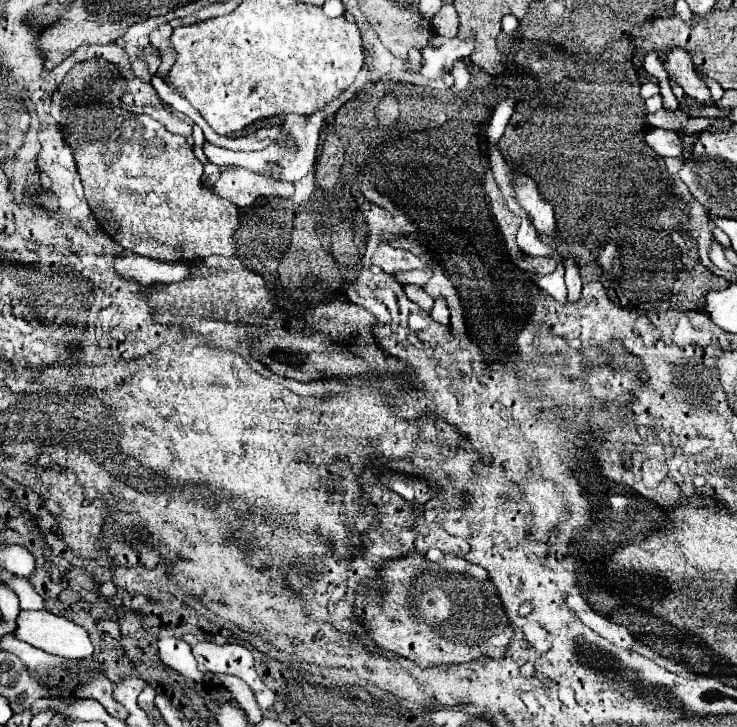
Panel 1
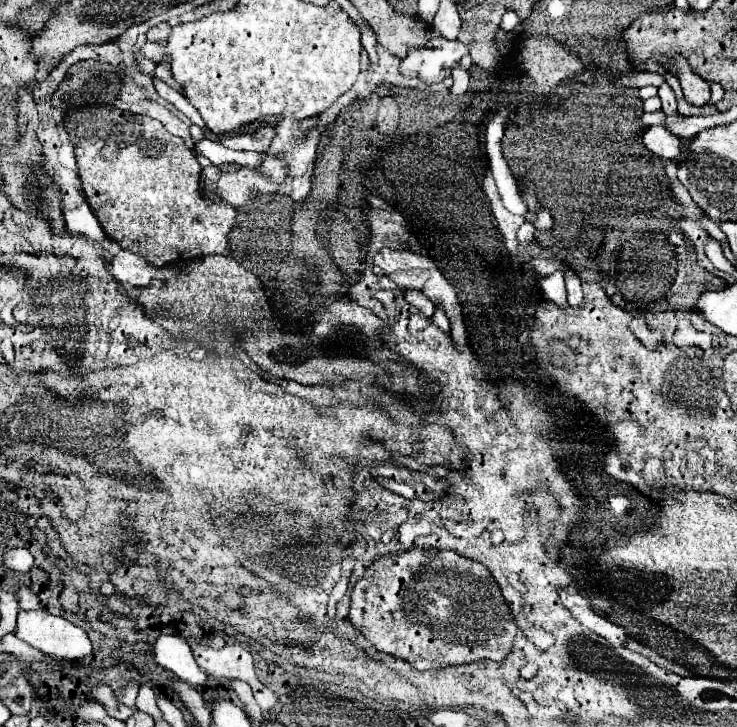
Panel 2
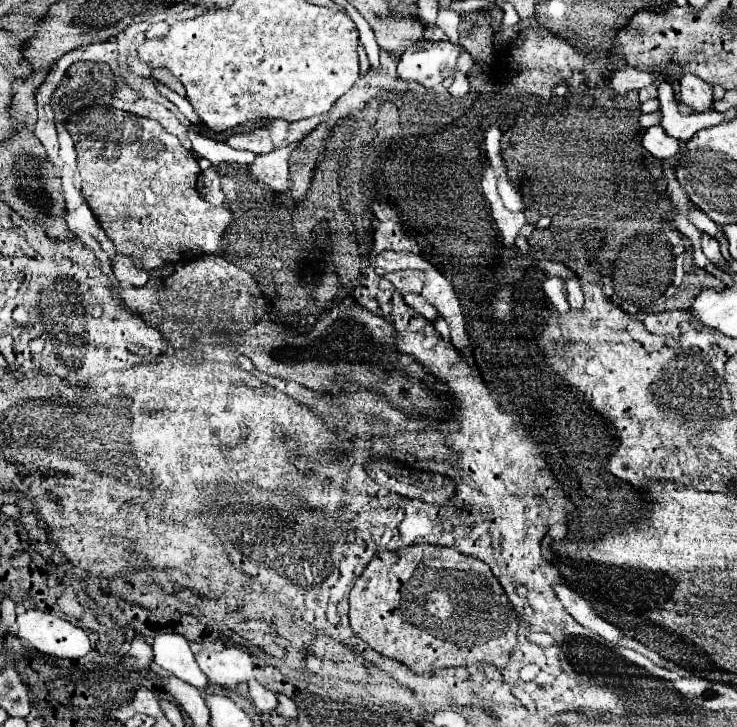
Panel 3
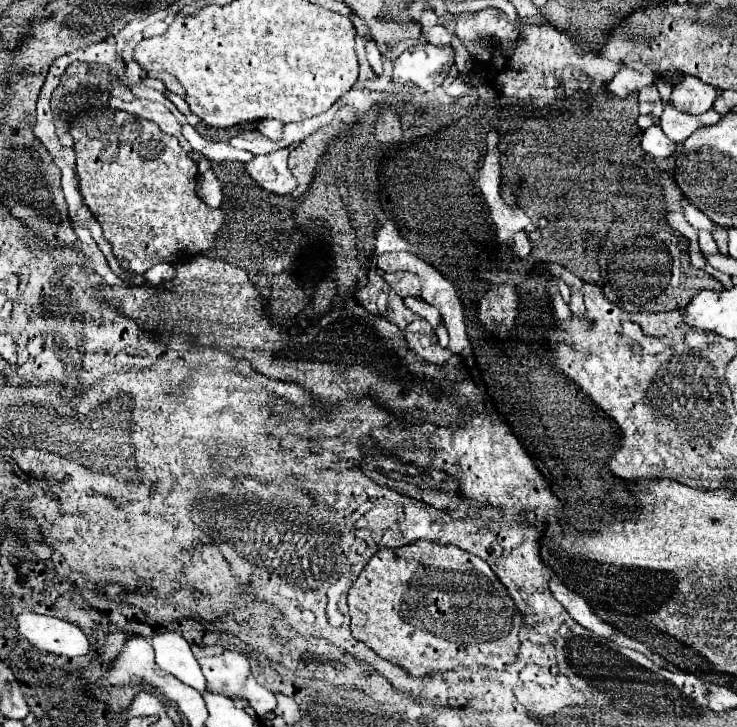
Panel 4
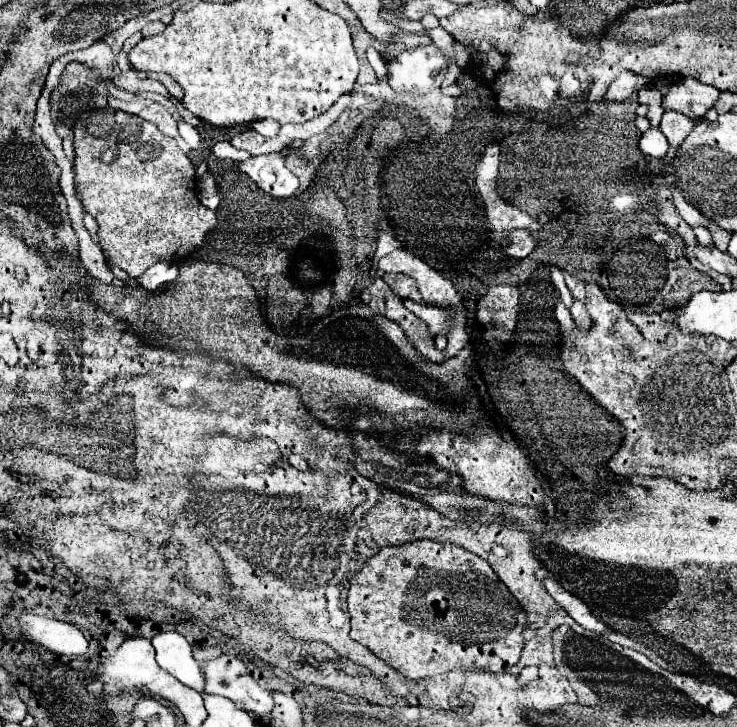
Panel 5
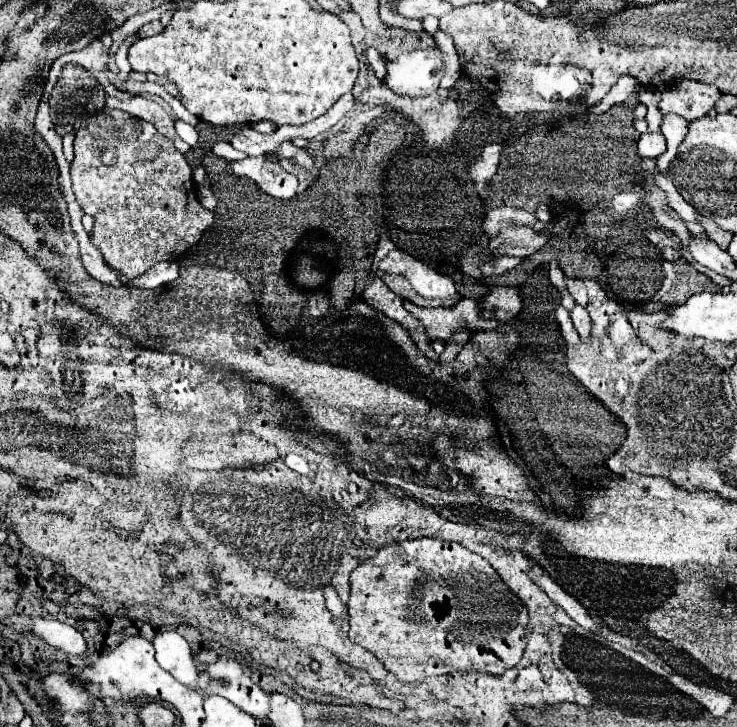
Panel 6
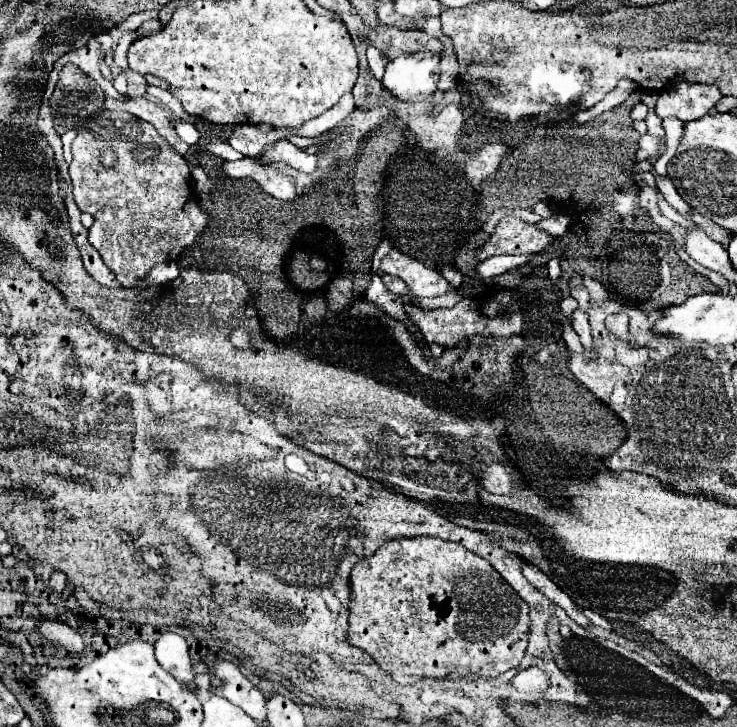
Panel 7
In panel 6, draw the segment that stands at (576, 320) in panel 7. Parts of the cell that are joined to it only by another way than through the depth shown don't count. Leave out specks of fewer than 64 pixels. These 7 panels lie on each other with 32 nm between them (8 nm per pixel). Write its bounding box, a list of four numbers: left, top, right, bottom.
[570,304,590,338]

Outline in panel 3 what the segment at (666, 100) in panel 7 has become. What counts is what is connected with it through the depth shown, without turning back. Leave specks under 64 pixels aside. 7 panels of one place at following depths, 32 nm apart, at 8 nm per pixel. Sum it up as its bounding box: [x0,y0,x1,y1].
[676,72,712,112]

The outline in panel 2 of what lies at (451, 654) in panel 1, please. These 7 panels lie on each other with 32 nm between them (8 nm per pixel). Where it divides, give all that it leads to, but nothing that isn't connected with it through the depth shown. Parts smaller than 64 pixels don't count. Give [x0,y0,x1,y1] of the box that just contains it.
[350,548,516,670]

